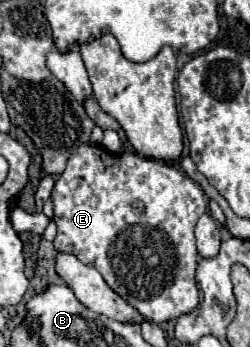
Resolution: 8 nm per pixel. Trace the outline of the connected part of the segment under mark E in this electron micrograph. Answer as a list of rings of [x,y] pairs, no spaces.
[[[81,144],[69,156],[69,162],[67,162],[65,172],[57,178],[55,188],[51,192],[51,200],[53,200],[53,210],[55,210],[53,222],[57,224],[57,236],[53,240],[57,252],[75,254],[83,264],[89,264],[89,266],[97,268],[101,272],[103,280],[111,286],[111,290],[117,292],[123,300],[127,300],[135,310],[139,310],[145,320],[151,320],[155,324],[161,324],[161,322],[167,322],[171,318],[179,318],[185,312],[191,312],[199,304],[199,292],[197,292],[197,284],[195,284],[195,268],[197,268],[199,254],[197,254],[197,248],[195,248],[193,226],[195,226],[195,220],[207,210],[207,198],[205,198],[205,192],[201,190],[201,186],[197,182],[193,182],[183,170],[173,168],[171,164],[167,164],[163,160],[153,160],[153,158],[145,158],[145,156],[141,158],[139,154],[127,154],[127,152],[117,156],[117,154],[107,152],[103,146],[97,146],[97,144]]]

